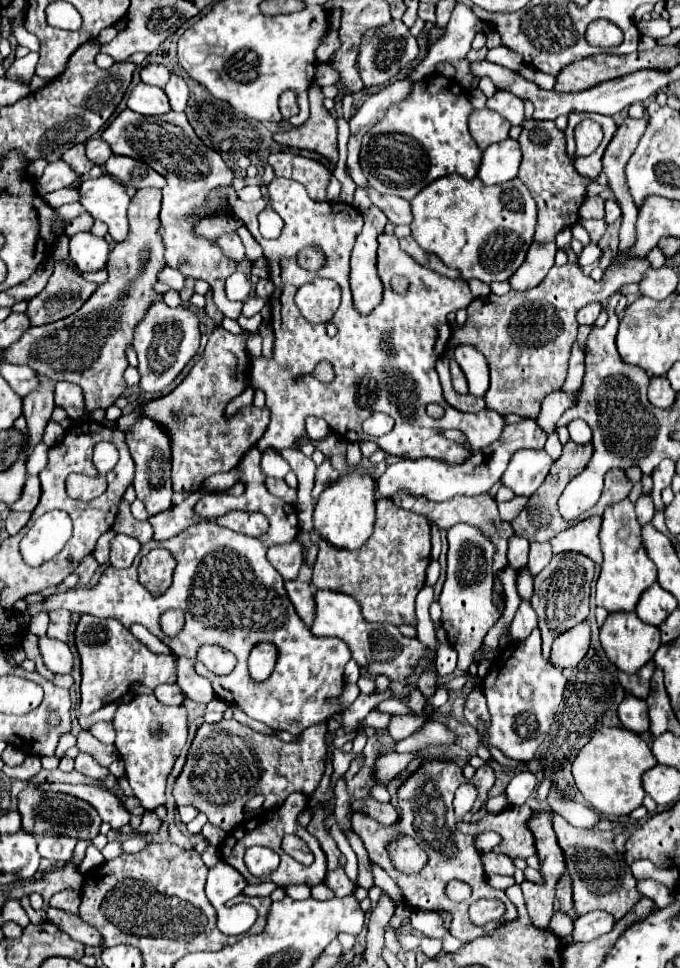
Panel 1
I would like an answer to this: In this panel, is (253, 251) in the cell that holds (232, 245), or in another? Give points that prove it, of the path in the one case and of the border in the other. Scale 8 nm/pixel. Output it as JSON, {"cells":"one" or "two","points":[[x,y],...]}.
{"cells":"two","points":[[236,233],[240,237],[240,240],[242,240],[242,244],[244,244],[245,246],[245,257]]}

